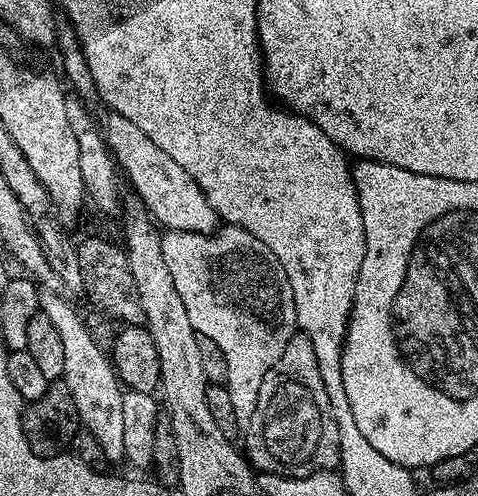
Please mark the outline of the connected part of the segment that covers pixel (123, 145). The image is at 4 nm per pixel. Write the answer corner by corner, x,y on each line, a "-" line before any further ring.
108,111
105,119
99,120
98,126
104,136
108,150
123,176
132,182
131,190
139,196
148,214
161,228
170,231
190,231
192,233
206,233
211,235
218,227
216,210
206,201
200,186
170,157
164,153
134,121
122,117
117,111

